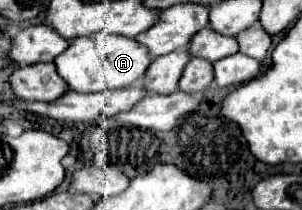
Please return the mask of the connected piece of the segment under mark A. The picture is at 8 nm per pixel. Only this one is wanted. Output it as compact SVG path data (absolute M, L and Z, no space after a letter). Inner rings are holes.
M99 32L71 40L69 48L55 58L55 68L57 74L67 82L71 92L105 92L139 84L149 62L151 58L147 54L147 48L135 44L135 38Z

